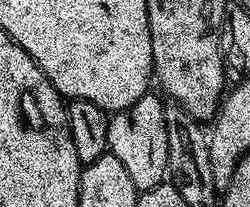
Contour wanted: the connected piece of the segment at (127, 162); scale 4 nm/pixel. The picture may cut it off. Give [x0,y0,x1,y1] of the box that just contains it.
[108,91,168,190]

